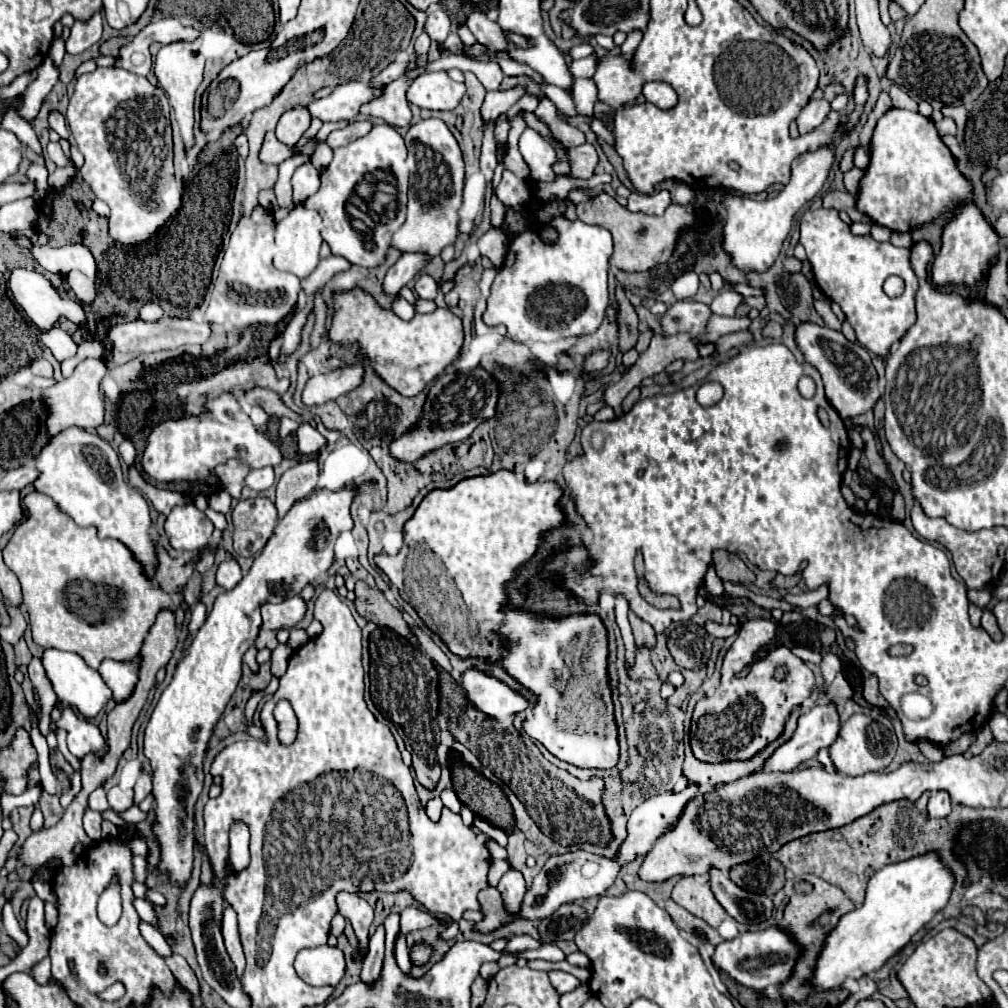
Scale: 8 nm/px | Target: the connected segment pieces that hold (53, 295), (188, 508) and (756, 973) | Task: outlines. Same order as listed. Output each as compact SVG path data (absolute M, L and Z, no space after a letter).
M13 268L9 272L9 278L7 278L7 290L11 292L11 298L17 306L23 308L25 316L41 330L41 332L47 332L49 328L53 328L57 324L57 320L61 316L69 318L71 322L77 322L77 324L83 324L85 322L85 314L83 314L83 308L79 304L75 304L73 300L69 298L61 298L57 288L39 272L35 270L25 270L25 268Z
M193 504L177 506L165 518L165 534L175 550L199 550L211 540L213 524Z
M769 926L759 932L743 932L733 940L717 944L713 954L713 964L719 972L729 974L735 982L751 990L763 990L767 986L777 986L785 982L791 974L795 958L797 958L795 942L777 926Z

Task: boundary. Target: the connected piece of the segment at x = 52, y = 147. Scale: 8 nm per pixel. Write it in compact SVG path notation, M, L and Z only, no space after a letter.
M49 142L47 154L49 154L49 158L51 158L57 166L65 166L65 164L67 164L67 158L65 158L65 154L63 154L59 142Z

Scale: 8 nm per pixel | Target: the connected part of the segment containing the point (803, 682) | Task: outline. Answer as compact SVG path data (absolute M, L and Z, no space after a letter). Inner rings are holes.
M757 618L745 622L723 658L721 686L715 698L703 698L695 706L691 722L693 754L703 762L755 756L783 732L791 708L811 696L813 684L815 676L807 664L777 642L777 626L771 620ZM779 666L787 666L783 680L773 676Z

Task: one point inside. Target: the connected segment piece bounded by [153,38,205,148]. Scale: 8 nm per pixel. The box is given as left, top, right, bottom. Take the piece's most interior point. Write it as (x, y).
(179, 67)

